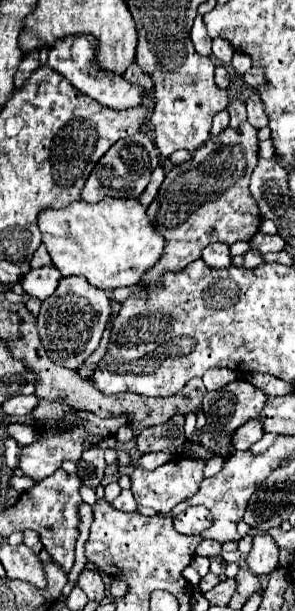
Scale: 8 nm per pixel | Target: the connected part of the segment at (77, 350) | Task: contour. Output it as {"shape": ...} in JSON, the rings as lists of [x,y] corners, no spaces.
{"shape":[[[81,275],[61,277],[55,293],[41,303],[41,311],[37,317],[39,339],[49,359],[61,367],[77,371],[77,367],[97,349],[111,313],[111,301],[105,291],[95,289]]]}

